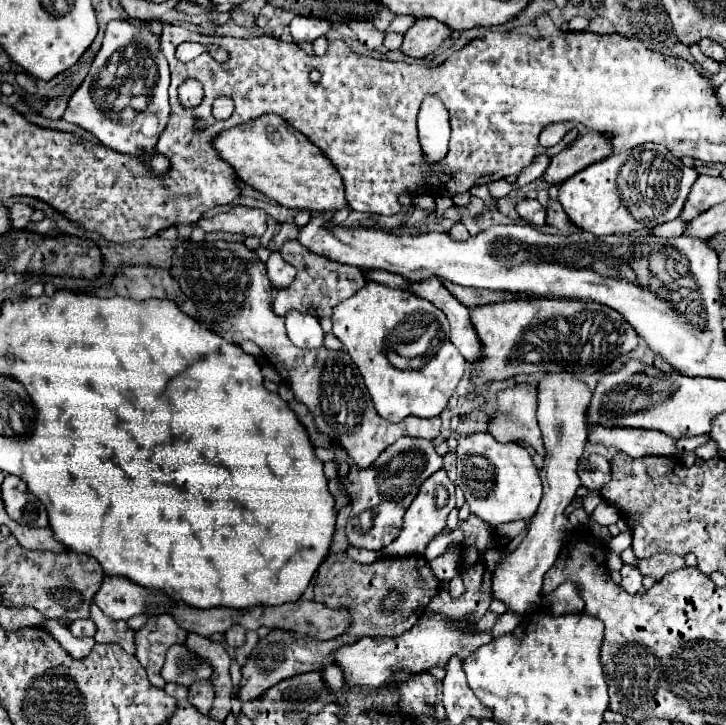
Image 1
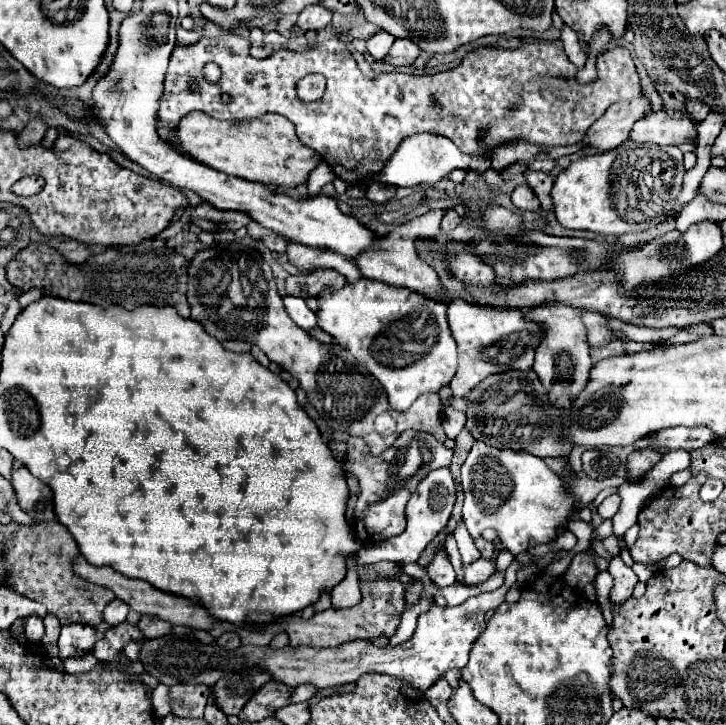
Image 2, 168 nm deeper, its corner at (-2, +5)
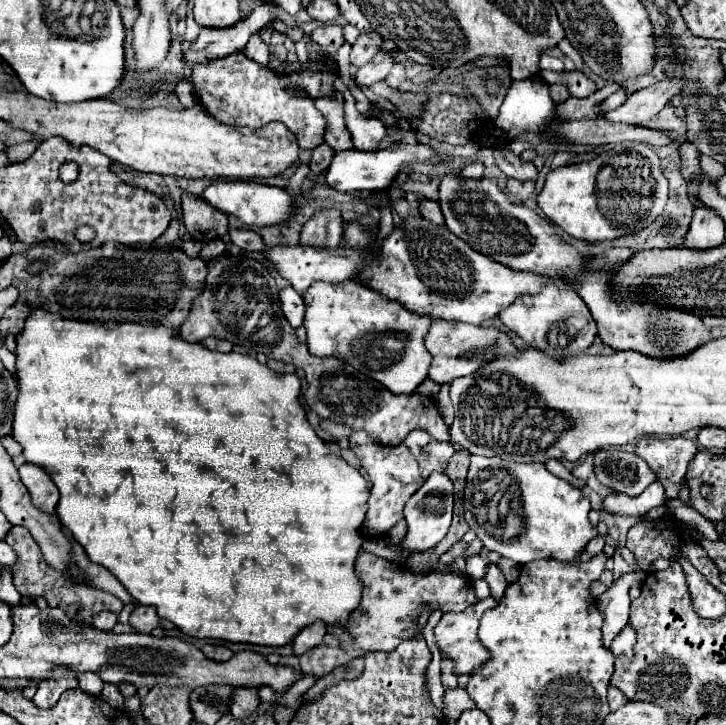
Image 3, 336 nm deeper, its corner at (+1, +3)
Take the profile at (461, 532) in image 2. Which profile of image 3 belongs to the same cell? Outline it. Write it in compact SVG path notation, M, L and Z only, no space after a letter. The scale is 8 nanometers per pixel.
M481 555L469 557L469 559L467 559L467 575L469 575L471 579L483 579L487 565L489 565L489 563L487 563Z

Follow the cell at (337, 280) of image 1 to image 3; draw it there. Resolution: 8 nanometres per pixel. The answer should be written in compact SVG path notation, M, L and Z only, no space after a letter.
M229 229L229 237L243 251L263 251L265 249L263 239L251 229Z

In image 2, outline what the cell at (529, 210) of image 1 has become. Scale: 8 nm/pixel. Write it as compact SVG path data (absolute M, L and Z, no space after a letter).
M518 185L512 193L512 203L520 209L520 211L538 211L540 203L538 197L534 195L534 191L530 191L528 185Z

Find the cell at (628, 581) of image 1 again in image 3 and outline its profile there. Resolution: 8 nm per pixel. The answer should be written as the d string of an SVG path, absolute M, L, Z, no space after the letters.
M633 571L623 575L619 581L615 581L607 593L597 597L597 607L603 613L603 645L605 649L611 647L611 641L619 635L619 631L627 625L629 621L629 589L631 587L641 587L645 581L645 573Z

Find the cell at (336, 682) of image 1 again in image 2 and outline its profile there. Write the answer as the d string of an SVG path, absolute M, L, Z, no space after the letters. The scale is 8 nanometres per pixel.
M304 683L304 685L298 685L298 687L296 687L296 691L294 691L292 699L294 699L294 703L300 703L300 701L308 701L308 699L312 699L316 693L318 693L318 687Z

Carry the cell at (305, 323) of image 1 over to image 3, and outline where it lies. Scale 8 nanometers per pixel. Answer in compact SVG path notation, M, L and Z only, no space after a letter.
M285 287L279 291L279 301L281 301L281 311L285 315L285 319L291 323L293 329L303 325L303 315L305 315L305 305L303 305L303 297L299 293L295 293L295 289Z

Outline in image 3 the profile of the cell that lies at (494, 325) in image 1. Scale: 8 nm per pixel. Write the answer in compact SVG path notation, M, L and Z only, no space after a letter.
M435 321L429 327L425 337L425 347L427 351L431 351L431 357L433 357L429 379L439 385L445 385L457 377L475 373L483 363L489 363L499 355L517 351L513 341L495 327L477 327L467 323L449 323L449 321Z

